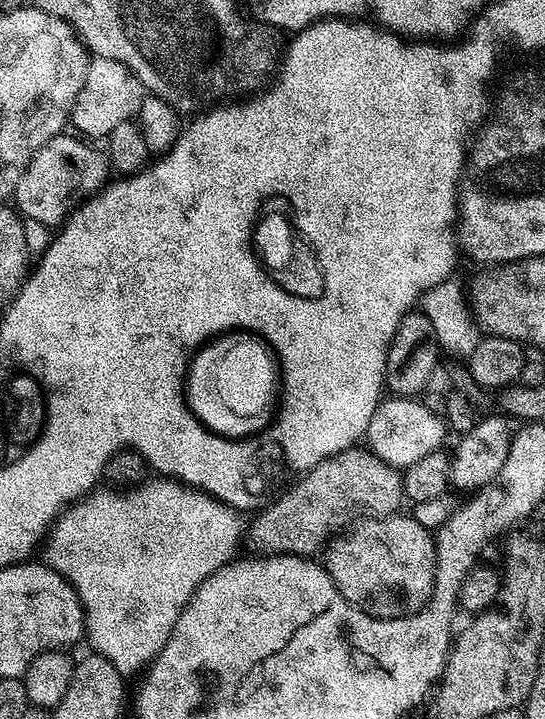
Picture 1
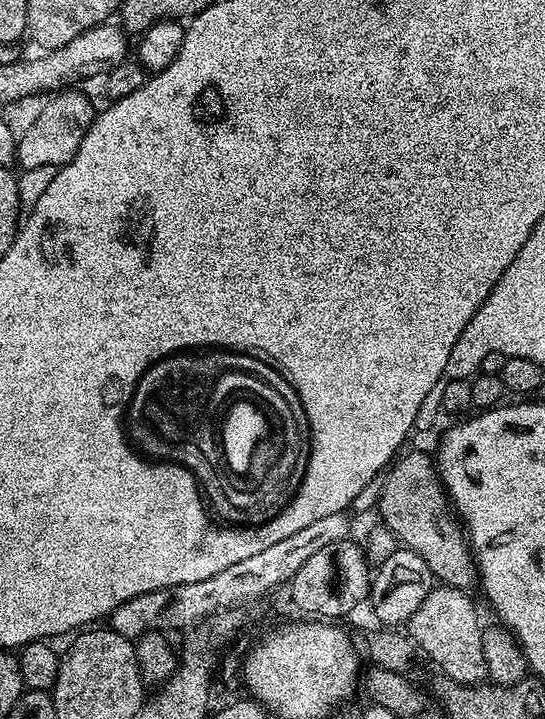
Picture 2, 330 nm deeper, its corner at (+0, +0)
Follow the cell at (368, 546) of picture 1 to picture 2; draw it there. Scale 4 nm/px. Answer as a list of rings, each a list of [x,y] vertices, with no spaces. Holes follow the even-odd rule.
[[[433,587],[406,625],[413,645],[419,651],[421,648],[444,671],[441,673],[456,684],[478,684],[488,675],[482,654],[482,623],[475,602],[468,595],[458,588]]]

